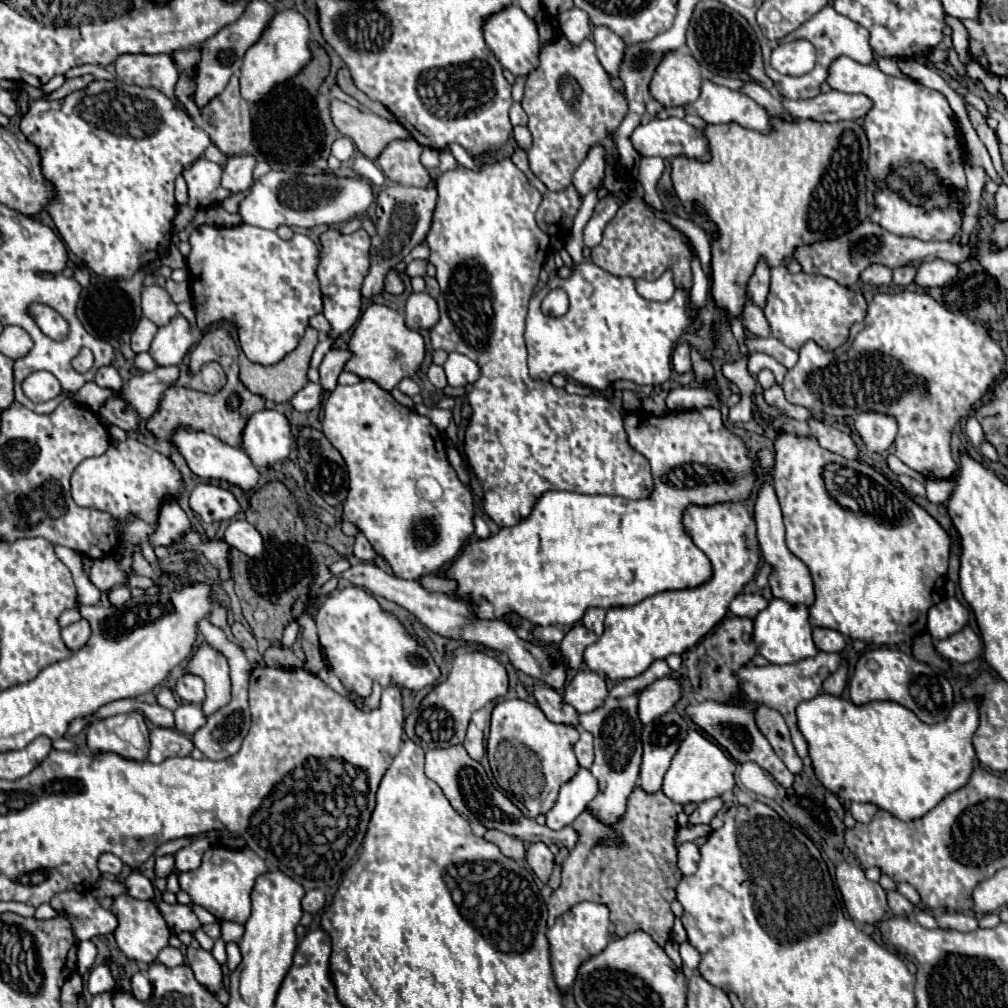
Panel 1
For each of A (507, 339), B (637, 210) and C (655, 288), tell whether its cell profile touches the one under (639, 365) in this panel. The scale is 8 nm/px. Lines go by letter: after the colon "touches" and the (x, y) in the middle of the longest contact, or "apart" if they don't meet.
A: touches (526, 345)
B: touches (611, 273)
C: touches (652, 299)

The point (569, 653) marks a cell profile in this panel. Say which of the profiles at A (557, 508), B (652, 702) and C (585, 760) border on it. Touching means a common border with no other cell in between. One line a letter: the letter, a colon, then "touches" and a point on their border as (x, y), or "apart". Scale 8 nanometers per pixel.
A: touches (572, 625)
B: apart
C: apart

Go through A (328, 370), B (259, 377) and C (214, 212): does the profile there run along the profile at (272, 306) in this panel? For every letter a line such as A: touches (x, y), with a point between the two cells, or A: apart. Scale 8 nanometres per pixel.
A: apart
B: touches (280, 359)
C: touches (217, 225)

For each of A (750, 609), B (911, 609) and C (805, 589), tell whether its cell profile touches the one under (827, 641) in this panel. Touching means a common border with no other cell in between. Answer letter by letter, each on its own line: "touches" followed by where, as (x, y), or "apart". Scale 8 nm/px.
A: apart
B: touches (831, 629)
C: apart

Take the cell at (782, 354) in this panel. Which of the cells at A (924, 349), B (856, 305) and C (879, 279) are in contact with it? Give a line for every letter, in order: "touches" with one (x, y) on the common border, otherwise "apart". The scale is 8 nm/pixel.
A: touches (796, 361)
B: touches (783, 343)
C: apart

